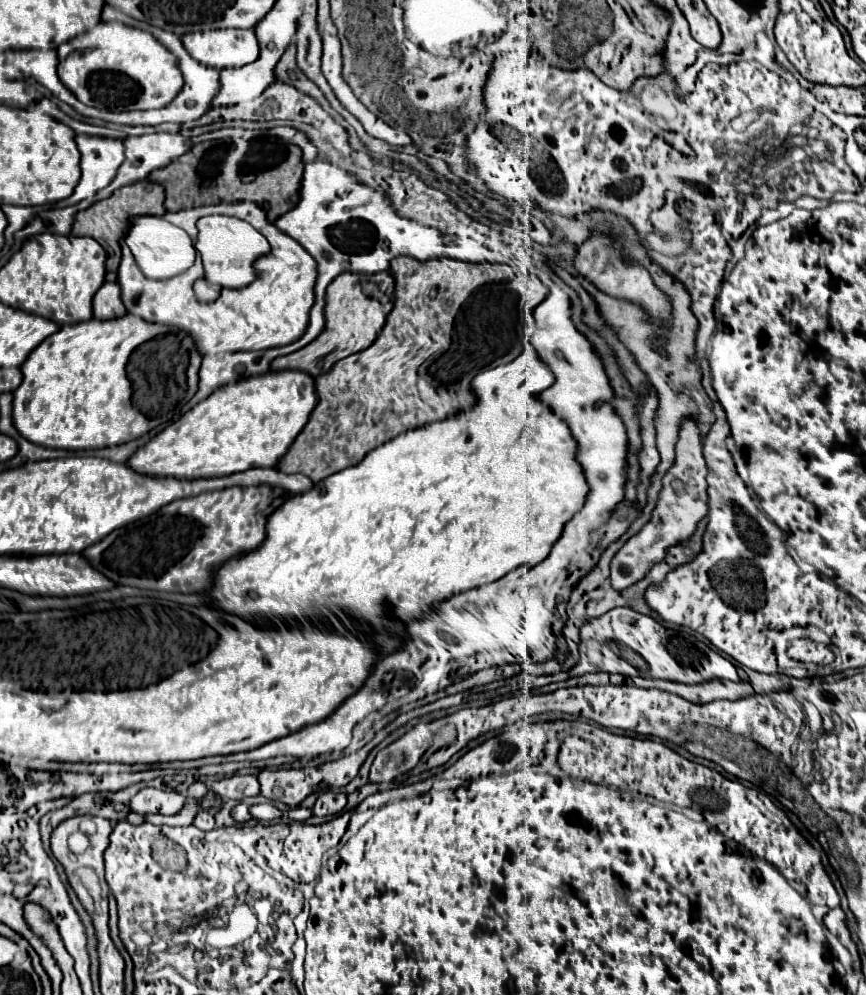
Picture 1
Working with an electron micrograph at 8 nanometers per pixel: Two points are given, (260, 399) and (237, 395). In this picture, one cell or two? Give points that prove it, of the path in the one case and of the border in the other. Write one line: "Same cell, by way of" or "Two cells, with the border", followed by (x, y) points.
Same cell, by way of (248, 400)

